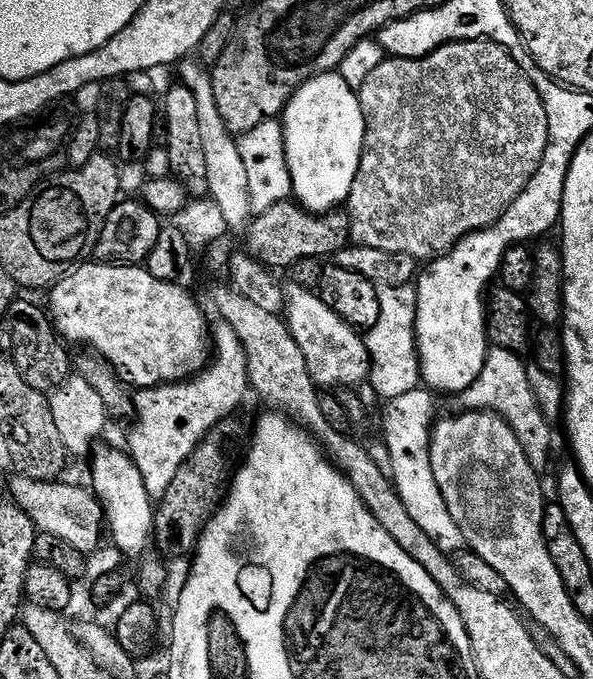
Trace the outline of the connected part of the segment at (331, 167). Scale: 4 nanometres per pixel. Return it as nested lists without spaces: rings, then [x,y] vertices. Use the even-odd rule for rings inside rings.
[[[339,71],[324,72],[300,85],[282,113],[285,161],[288,164],[292,191],[301,208],[312,214],[327,214],[345,203],[354,186],[362,158],[364,115],[357,89],[350,87]]]

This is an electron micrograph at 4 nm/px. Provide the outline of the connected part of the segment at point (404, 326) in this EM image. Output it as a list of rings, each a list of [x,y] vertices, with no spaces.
[[[411,283],[384,286],[379,289],[381,313],[372,328],[367,329],[366,343],[371,360],[370,384],[381,401],[387,402],[421,387],[420,351],[416,349],[416,289]]]

